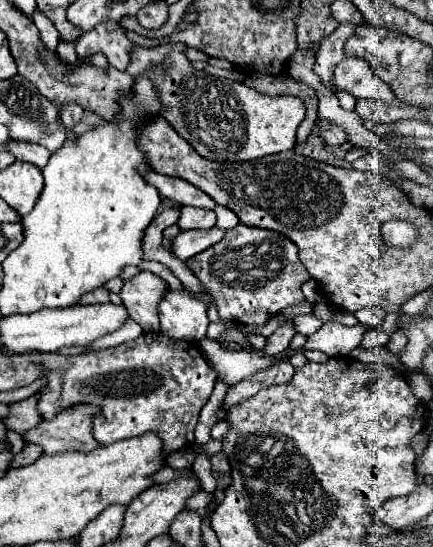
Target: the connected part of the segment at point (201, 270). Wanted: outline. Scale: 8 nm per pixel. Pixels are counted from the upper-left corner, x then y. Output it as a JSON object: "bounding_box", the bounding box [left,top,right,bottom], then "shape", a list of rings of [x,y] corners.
{"bounding_box":[185,223,311,327],"shape":[[[239,223],[203,253],[185,261],[215,301],[219,317],[241,325],[263,327],[279,311],[305,301],[301,285],[311,279],[297,257],[297,247],[281,233]]]}

